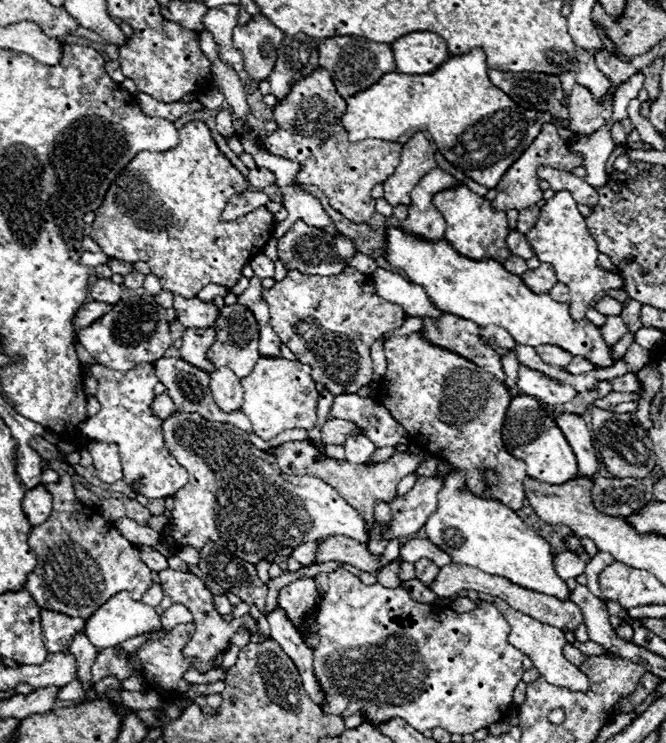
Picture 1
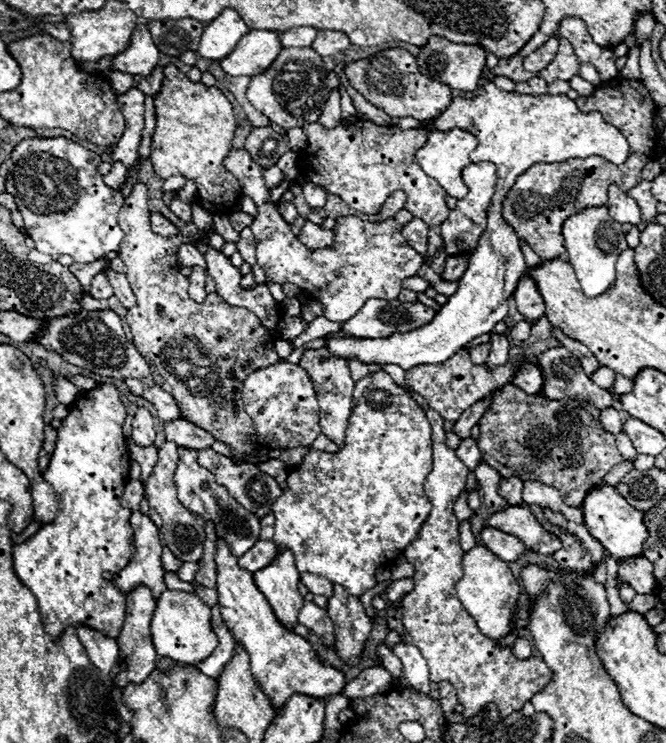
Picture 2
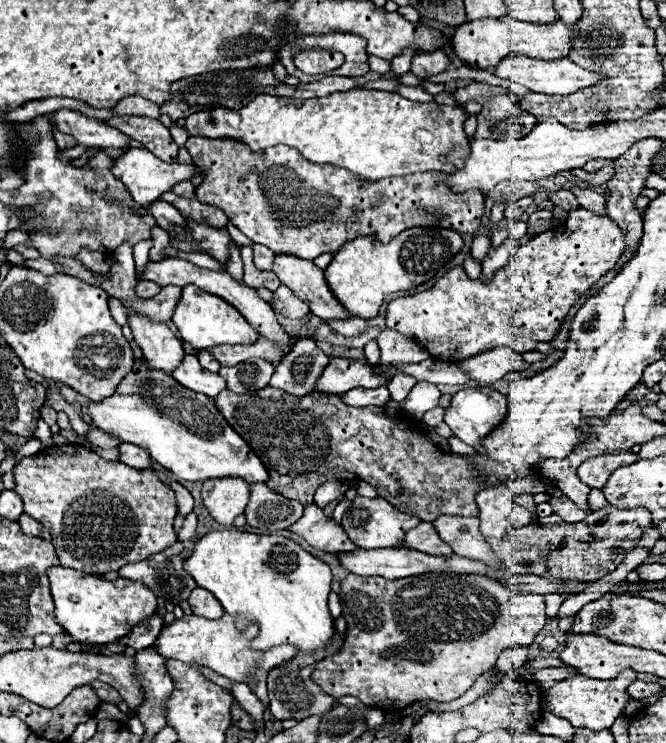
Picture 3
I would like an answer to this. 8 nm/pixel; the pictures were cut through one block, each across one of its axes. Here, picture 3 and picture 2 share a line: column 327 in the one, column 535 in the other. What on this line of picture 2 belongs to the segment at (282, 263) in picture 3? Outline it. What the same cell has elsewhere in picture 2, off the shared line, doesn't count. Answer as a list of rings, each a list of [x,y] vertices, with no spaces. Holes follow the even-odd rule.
[[[528,274],[520,278],[520,284],[516,286],[516,292],[514,292],[514,302],[518,312],[530,320],[538,320],[544,316],[544,310],[546,310],[544,300],[540,296],[536,282]]]

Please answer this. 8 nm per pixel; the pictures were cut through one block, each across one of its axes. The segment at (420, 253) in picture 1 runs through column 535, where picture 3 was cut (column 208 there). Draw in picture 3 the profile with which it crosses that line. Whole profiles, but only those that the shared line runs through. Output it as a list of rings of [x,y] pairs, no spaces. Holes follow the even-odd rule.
[[[192,284],[182,288],[182,296],[176,304],[172,322],[178,328],[180,338],[184,342],[190,342],[198,350],[220,346],[220,344],[250,344],[258,336],[254,326],[244,316],[240,316],[240,312],[232,304],[228,304],[220,296],[208,294]]]

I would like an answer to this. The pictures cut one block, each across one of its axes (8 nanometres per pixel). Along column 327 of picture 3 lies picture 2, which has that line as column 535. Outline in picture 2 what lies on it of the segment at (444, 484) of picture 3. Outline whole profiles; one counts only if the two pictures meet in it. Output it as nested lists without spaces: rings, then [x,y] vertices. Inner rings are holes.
[[[506,384],[480,420],[482,462],[492,466],[500,478],[518,476],[520,480],[542,482],[560,492],[568,506],[580,508],[586,492],[598,484],[612,466],[624,462],[616,448],[616,436],[606,432],[584,406],[550,404],[542,394],[528,396]]]

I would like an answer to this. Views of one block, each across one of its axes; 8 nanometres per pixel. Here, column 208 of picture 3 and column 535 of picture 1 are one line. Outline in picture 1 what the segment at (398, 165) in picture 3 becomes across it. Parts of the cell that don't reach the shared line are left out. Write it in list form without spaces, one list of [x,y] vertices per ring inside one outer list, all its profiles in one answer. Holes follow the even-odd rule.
[[[474,48],[456,58],[452,56],[440,72],[426,75],[388,72],[380,84],[374,84],[360,96],[352,96],[346,104],[348,110],[342,124],[348,128],[350,140],[376,138],[394,142],[410,128],[424,128],[454,168],[490,190],[496,188],[504,172],[540,134],[542,124],[552,120],[548,112],[518,106],[506,92],[490,82],[482,48]]]

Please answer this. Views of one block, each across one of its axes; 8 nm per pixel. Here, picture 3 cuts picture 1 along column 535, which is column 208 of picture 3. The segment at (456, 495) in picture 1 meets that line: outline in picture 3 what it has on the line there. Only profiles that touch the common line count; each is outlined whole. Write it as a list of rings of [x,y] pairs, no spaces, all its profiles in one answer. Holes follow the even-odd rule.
[[[212,530],[194,544],[192,552],[184,560],[184,570],[196,580],[200,588],[212,592],[222,602],[226,612],[238,614],[240,626],[244,626],[248,620],[256,620],[260,624],[260,634],[256,636],[256,642],[250,644],[254,650],[268,650],[276,644],[296,644],[300,652],[314,652],[318,648],[326,648],[332,638],[334,620],[328,612],[332,572],[328,564],[306,552],[290,538],[238,530]]]

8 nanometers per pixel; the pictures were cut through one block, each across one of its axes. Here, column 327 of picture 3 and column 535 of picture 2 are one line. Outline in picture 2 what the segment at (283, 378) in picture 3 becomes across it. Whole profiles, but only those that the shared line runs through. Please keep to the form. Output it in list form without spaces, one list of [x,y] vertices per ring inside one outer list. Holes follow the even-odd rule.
[[[460,350],[460,352],[456,352],[456,356],[450,356],[448,360],[444,360],[444,364],[420,364],[416,368],[406,370],[406,384],[414,392],[418,392],[428,402],[428,406],[432,410],[440,412],[440,416],[444,420],[456,422],[466,408],[474,406],[476,402],[488,398],[492,392],[506,386],[524,364],[534,364],[534,366],[540,368],[540,362],[538,362],[536,356],[528,356],[526,360],[520,360],[518,364],[506,362],[502,366],[488,368],[486,364],[472,364],[468,352]]]

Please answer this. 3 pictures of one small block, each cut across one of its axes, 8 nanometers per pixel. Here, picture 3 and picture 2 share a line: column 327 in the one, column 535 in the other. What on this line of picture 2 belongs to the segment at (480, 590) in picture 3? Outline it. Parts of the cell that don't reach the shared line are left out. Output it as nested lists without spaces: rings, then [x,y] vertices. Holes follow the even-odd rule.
[[[410,392],[410,396],[414,396],[414,400],[426,408],[426,416],[432,426],[434,468],[424,484],[426,496],[432,504],[432,512],[422,524],[416,540],[412,540],[408,548],[404,548],[406,560],[414,566],[414,588],[402,600],[404,634],[400,636],[400,640],[416,644],[416,648],[420,648],[420,654],[428,664],[432,682],[450,680],[454,684],[458,702],[464,706],[464,720],[472,720],[478,712],[482,712],[488,702],[494,702],[500,708],[502,718],[506,718],[508,714],[522,710],[524,702],[528,702],[536,692],[546,686],[546,682],[552,678],[552,670],[548,670],[548,666],[540,658],[532,656],[528,660],[518,660],[510,648],[496,646],[494,640],[478,630],[474,618],[460,604],[454,586],[464,572],[464,552],[460,548],[458,520],[452,508],[460,492],[464,490],[468,468],[464,468],[456,452],[446,446],[442,416],[428,408],[426,400],[420,394]]]

